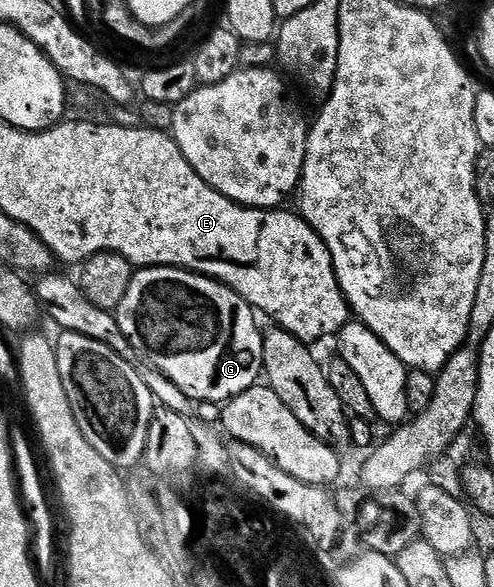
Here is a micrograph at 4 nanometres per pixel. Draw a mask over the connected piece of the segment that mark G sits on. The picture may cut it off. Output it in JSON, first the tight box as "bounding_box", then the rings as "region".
{"bounding_box":[114,267,264,405],"region":[[[146,267],[137,270],[130,281],[130,289],[126,289],[126,297],[122,297],[122,305],[114,314],[122,333],[126,333],[126,341],[130,341],[133,352],[137,356],[141,355],[147,366],[156,367],[166,377],[170,377],[170,381],[174,381],[174,385],[178,385],[178,389],[182,389],[182,393],[186,393],[194,401],[200,402],[201,399],[204,403],[223,405],[228,400],[238,397],[238,393],[246,393],[246,389],[257,386],[261,378],[264,369],[262,361],[264,336],[262,327],[256,324],[257,312],[238,293],[234,293],[226,284],[218,282],[217,279],[211,279],[209,275],[200,275],[197,271],[186,271],[182,267]]]}

